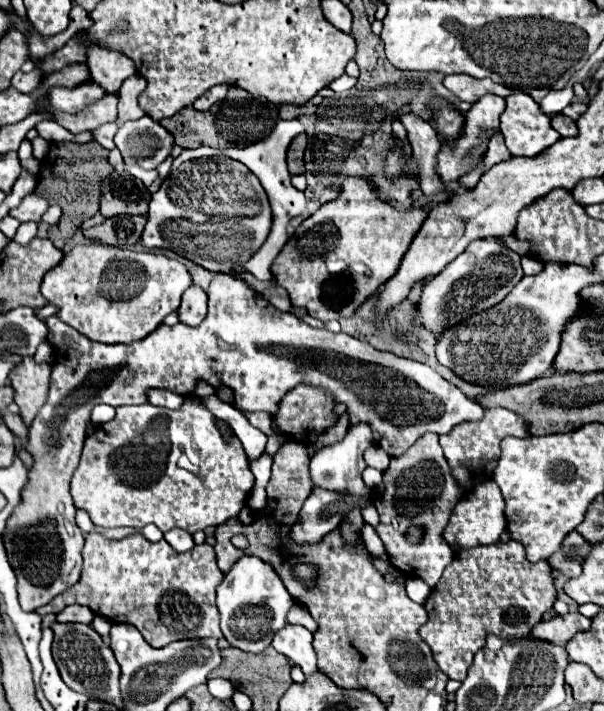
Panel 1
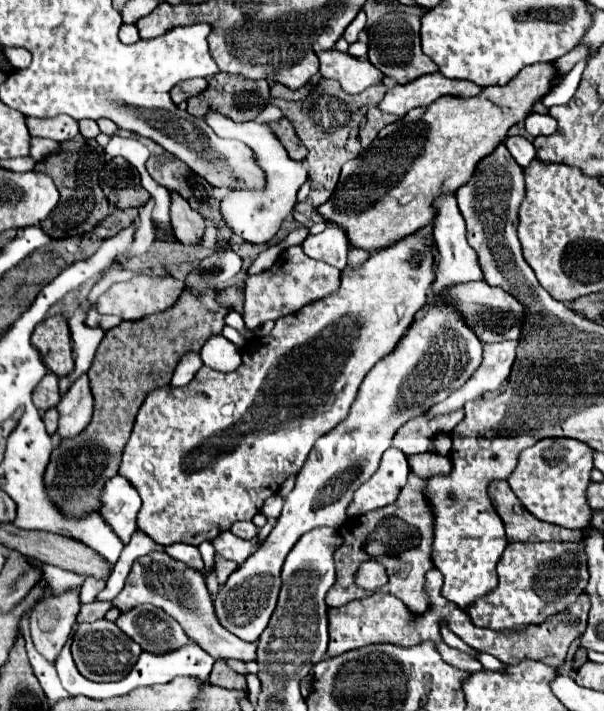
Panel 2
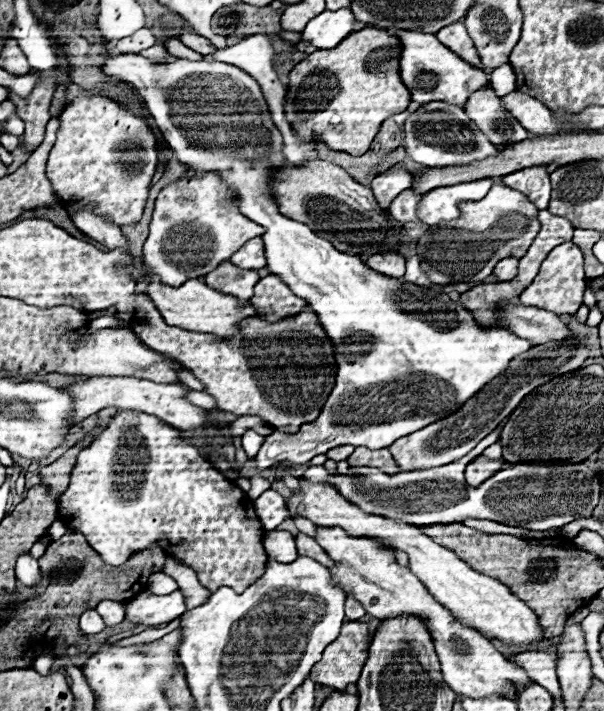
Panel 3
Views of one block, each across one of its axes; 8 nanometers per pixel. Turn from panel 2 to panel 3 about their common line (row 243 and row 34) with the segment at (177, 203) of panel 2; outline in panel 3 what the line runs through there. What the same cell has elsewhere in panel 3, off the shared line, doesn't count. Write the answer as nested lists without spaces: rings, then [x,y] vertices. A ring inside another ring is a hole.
[[[184,30],[184,32],[180,34],[180,40],[182,40],[188,48],[196,50],[198,54],[212,54],[212,52],[216,50],[204,36],[200,36],[200,34],[192,34],[192,32],[188,32],[188,30]]]

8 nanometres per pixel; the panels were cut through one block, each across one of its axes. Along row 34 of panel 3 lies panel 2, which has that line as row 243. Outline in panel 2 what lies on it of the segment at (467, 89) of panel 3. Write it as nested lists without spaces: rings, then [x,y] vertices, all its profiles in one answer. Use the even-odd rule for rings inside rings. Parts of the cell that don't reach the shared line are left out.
[[[422,228],[422,230],[406,236],[404,240],[400,240],[400,242],[396,242],[396,244],[384,248],[384,250],[372,252],[370,258],[364,264],[360,264],[358,268],[344,268],[342,270],[342,278],[340,278],[340,290],[336,294],[332,294],[328,298],[320,298],[320,302],[310,302],[310,306],[304,306],[304,310],[298,310],[296,314],[288,314],[284,318],[278,318],[274,330],[268,336],[248,340],[240,348],[242,364],[238,366],[238,370],[222,374],[218,370],[202,366],[188,386],[176,388],[176,386],[168,384],[168,386],[152,390],[148,394],[148,398],[144,400],[138,416],[136,416],[132,436],[130,436],[128,444],[124,446],[122,462],[120,462],[120,470],[118,470],[118,474],[124,476],[138,490],[138,494],[142,498],[142,508],[138,512],[138,530],[144,532],[156,544],[162,544],[162,546],[168,546],[168,544],[174,544],[174,542],[184,542],[184,544],[198,546],[198,544],[202,544],[206,540],[212,540],[218,534],[230,530],[230,526],[236,520],[252,520],[252,516],[262,510],[266,498],[274,496],[278,492],[280,484],[288,476],[300,472],[300,468],[304,466],[312,446],[316,444],[316,438],[324,436],[328,430],[332,430],[336,424],[340,424],[348,416],[348,410],[350,410],[350,406],[352,406],[352,402],[354,402],[354,398],[358,394],[358,388],[360,388],[364,376],[404,336],[404,332],[408,330],[408,326],[414,320],[414,314],[428,300],[428,292],[430,292],[432,282],[434,282],[434,270],[432,270],[434,268],[434,260],[436,260],[434,238],[430,234],[430,228]],[[414,256],[420,256],[418,266],[410,264],[410,260]]]

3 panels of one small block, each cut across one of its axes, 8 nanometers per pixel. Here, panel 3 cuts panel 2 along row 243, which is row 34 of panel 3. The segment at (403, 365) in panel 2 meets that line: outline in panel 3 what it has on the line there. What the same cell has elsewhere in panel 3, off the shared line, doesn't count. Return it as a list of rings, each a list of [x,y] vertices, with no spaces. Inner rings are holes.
[[[454,22],[454,24],[448,24],[444,28],[440,28],[436,32],[436,38],[446,46],[446,48],[452,48],[452,52],[456,52],[462,60],[468,60],[470,64],[476,64],[476,66],[482,66],[478,54],[476,54],[476,48],[464,28],[462,22]]]

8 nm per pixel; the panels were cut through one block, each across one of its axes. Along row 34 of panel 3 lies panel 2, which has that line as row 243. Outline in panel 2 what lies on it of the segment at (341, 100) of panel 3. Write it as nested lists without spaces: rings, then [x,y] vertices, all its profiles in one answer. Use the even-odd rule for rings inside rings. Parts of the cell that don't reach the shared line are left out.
[[[552,64],[526,66],[524,70],[520,70],[520,74],[516,74],[516,78],[512,78],[512,82],[504,86],[488,86],[474,98],[444,96],[430,106],[410,110],[402,120],[384,126],[366,152],[344,164],[340,180],[336,184],[336,192],[330,196],[328,202],[318,206],[316,212],[328,224],[342,226],[352,246],[368,252],[382,250],[384,246],[390,246],[392,242],[414,234],[416,230],[428,226],[434,220],[434,200],[440,194],[456,192],[460,186],[464,186],[468,178],[472,178],[472,172],[480,158],[488,156],[488,152],[492,152],[504,140],[510,126],[526,120],[532,104],[538,102],[544,94],[548,94],[552,82]]]

